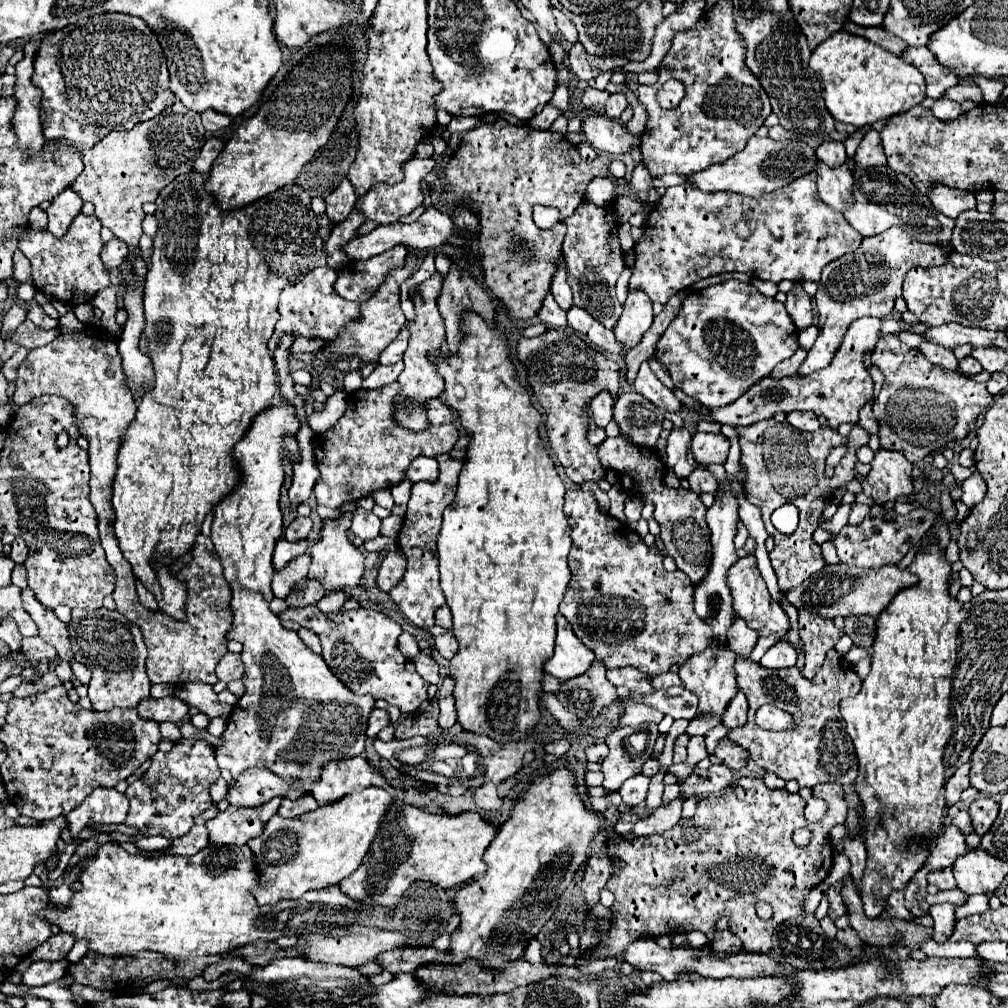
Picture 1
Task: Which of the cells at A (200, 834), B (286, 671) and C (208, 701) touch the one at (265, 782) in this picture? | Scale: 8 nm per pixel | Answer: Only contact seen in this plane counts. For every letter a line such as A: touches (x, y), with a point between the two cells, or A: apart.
A: apart
B: touches (270, 771)
C: apart

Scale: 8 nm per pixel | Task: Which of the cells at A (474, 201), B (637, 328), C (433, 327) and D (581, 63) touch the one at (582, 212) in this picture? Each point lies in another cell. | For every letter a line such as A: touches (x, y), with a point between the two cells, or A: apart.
A: touches (562, 242)
B: touches (619, 317)
C: apart
D: apart

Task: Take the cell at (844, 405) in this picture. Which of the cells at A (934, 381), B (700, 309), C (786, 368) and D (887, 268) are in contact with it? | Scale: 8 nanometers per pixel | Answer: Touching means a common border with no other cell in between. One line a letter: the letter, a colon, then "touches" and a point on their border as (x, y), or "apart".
A: touches (876, 343)
B: touches (741, 395)
C: touches (781, 377)
D: touches (840, 344)

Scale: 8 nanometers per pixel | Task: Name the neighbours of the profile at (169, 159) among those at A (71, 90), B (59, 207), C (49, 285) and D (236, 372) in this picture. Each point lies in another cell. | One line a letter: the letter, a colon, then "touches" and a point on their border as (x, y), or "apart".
A: touches (128, 129)
B: touches (77, 193)
C: touches (98, 220)
D: touches (168, 183)

